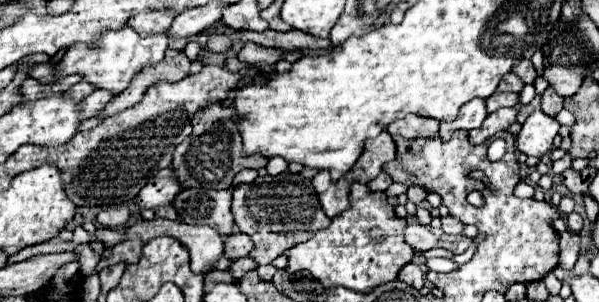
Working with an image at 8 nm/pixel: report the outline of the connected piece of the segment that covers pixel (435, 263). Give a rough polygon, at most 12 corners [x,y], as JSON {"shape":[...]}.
{"shape":[[428,258],[428,270],[450,272],[458,264],[446,258]]}

